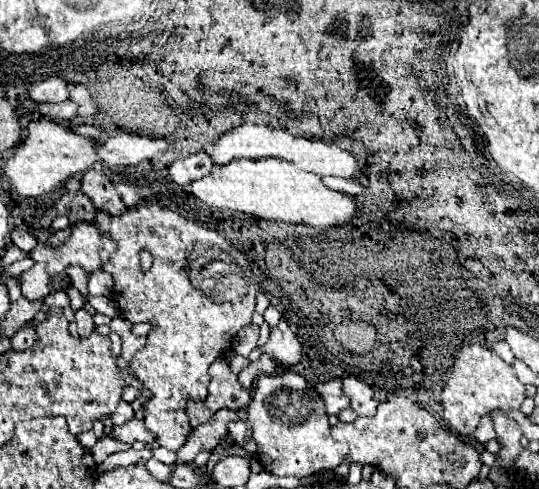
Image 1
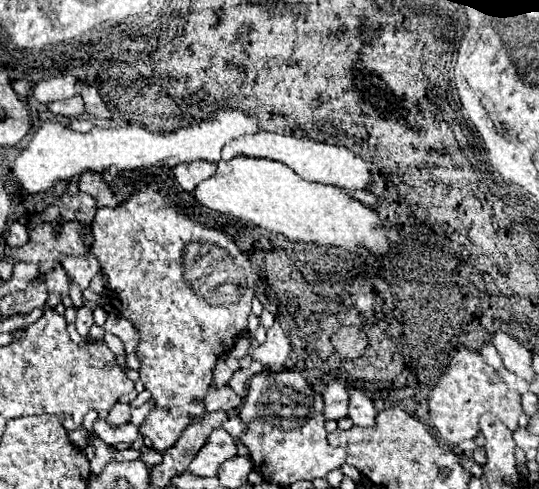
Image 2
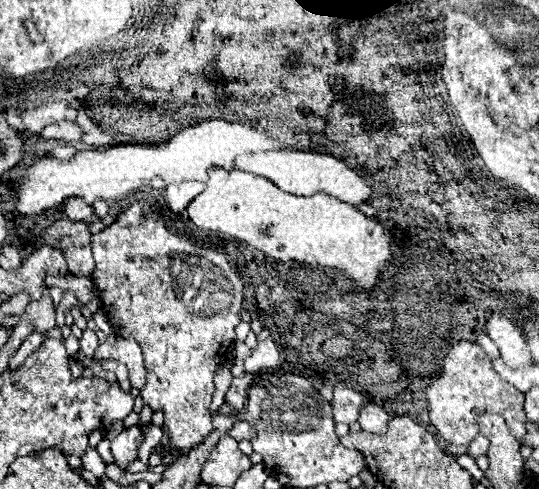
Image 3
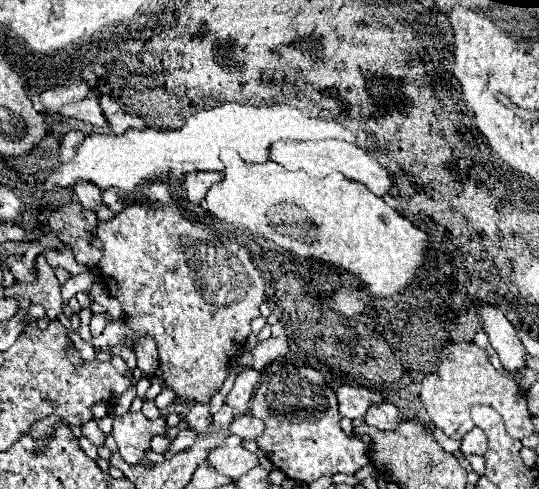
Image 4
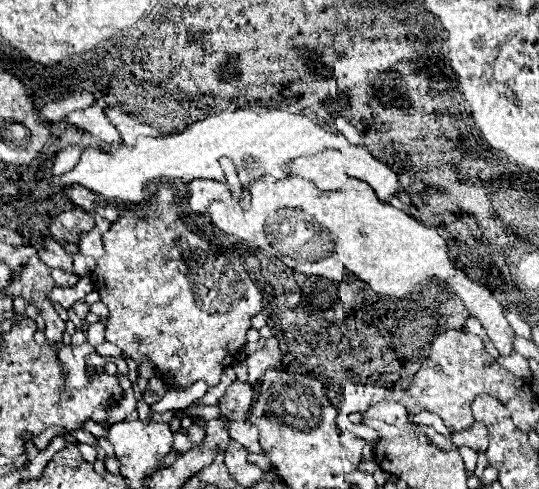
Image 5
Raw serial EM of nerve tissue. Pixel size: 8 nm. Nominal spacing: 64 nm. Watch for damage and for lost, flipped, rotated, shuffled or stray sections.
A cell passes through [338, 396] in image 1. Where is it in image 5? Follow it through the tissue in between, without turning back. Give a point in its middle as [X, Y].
[353, 399]

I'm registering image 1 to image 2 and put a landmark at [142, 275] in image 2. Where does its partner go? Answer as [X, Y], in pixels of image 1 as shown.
[145, 276]

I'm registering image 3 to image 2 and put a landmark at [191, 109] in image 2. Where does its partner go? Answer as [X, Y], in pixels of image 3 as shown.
[175, 126]

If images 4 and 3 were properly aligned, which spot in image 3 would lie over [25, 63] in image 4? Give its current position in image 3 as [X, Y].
[9, 87]

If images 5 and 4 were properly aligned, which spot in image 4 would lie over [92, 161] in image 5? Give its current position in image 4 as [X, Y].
[94, 155]

